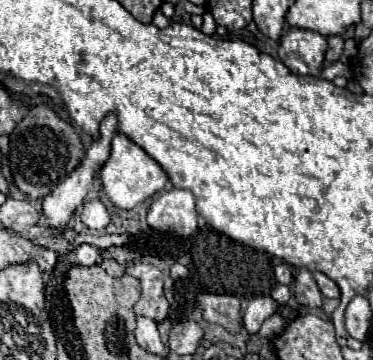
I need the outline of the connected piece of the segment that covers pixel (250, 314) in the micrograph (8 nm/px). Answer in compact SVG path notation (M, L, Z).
M255 297L251 299L245 315L243 315L243 323L245 323L245 329L249 333L257 333L261 323L271 317L277 309L277 303L271 299L271 297Z

